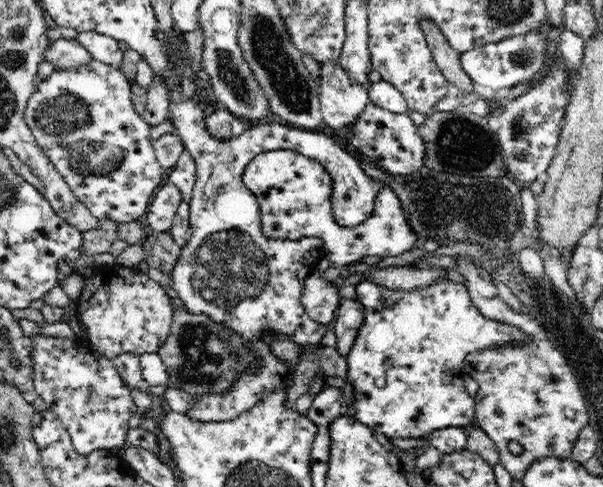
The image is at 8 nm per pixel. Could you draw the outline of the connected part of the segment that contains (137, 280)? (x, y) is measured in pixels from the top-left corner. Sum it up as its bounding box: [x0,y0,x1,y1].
[66,255,174,359]

